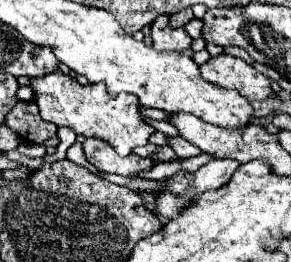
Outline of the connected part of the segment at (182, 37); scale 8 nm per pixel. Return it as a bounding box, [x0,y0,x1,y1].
[152,16,192,50]

